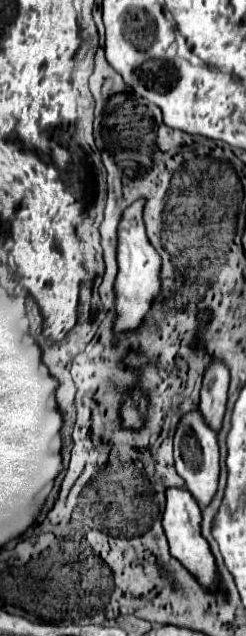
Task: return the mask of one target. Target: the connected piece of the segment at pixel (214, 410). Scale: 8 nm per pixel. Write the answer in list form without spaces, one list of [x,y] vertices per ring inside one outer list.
[[[212,362],[204,374],[204,386],[200,396],[202,416],[214,432],[220,432],[224,412],[226,412],[226,392],[228,392],[228,368],[222,362]]]

